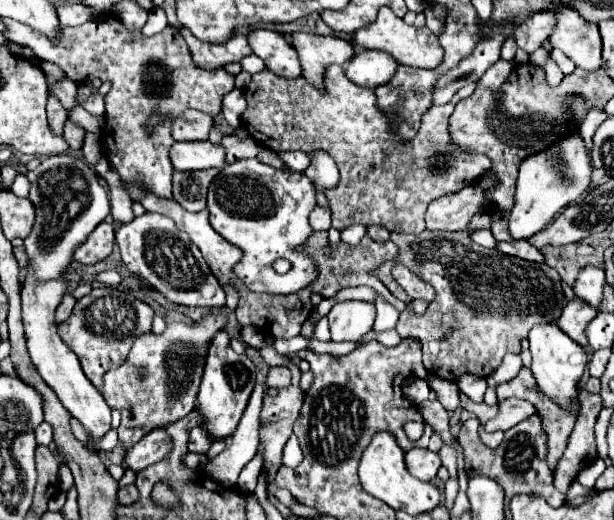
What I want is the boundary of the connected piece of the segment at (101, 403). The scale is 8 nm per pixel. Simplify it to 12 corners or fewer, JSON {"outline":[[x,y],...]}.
{"outline":[[67,279],[21,289],[27,349],[45,383],[89,433],[111,429],[111,407],[57,335]]}

